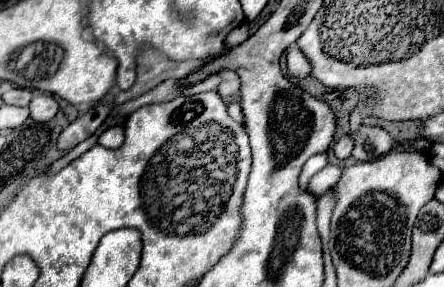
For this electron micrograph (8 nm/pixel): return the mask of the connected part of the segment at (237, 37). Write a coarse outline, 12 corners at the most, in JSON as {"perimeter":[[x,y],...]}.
{"perimeter":[[243,22],[226,37],[227,45],[237,46],[249,38],[249,23]]}

